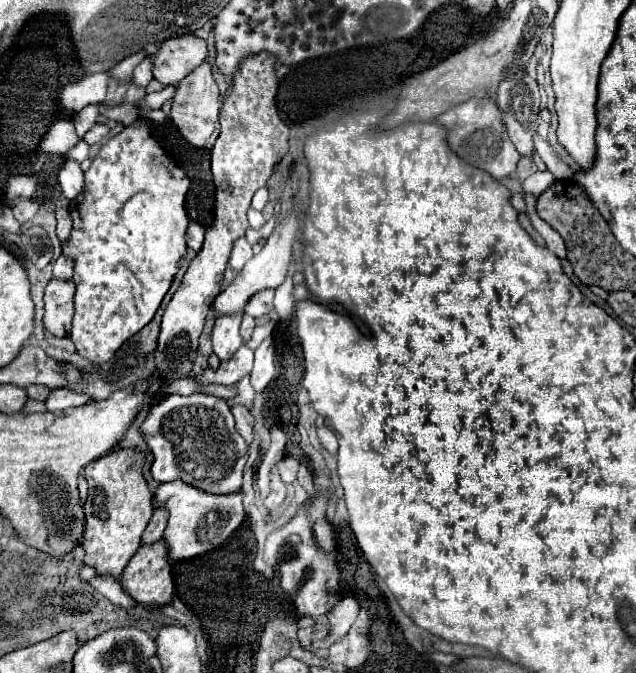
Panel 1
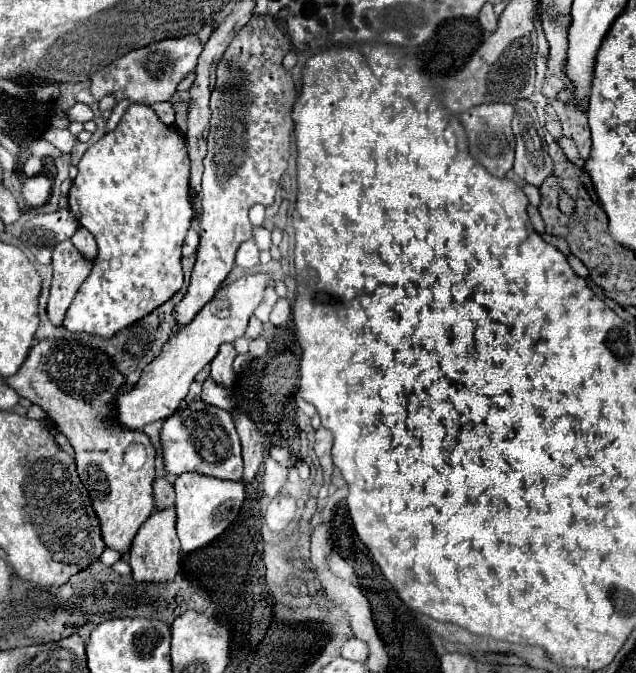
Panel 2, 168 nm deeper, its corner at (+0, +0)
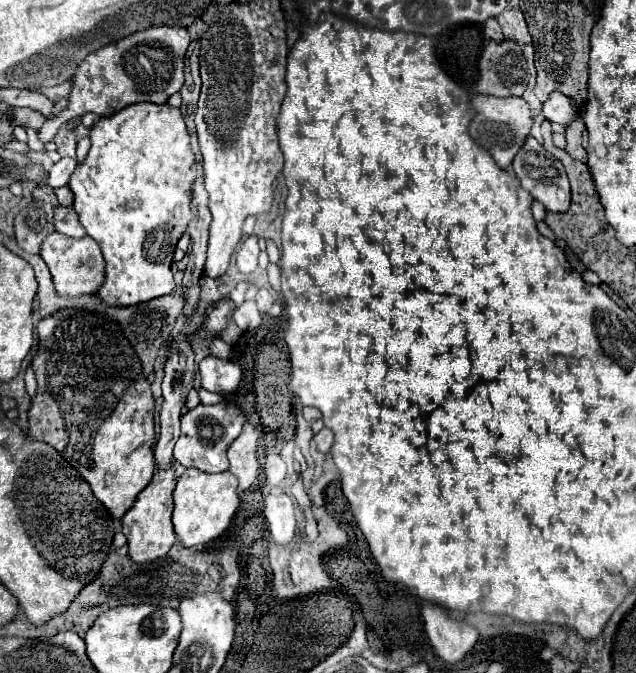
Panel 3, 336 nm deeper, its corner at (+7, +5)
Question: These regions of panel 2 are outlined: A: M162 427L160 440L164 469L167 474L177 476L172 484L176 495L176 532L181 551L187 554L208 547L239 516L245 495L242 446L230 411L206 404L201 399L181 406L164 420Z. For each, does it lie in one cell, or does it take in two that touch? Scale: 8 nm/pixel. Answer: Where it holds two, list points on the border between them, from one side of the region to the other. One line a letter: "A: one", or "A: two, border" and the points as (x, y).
A: two, border (177, 476), (180, 473), (195, 471), (202, 475), (219, 479), (241, 481)

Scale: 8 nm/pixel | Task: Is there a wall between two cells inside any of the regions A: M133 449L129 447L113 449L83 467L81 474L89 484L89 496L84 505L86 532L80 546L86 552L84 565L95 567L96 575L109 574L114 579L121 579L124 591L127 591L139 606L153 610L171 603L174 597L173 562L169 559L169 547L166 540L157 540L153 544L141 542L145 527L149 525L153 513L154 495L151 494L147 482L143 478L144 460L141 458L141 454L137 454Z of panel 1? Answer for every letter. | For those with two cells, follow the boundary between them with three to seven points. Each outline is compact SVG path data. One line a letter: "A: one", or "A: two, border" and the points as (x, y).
A: two, border (142, 543), (122, 569), (120, 578)

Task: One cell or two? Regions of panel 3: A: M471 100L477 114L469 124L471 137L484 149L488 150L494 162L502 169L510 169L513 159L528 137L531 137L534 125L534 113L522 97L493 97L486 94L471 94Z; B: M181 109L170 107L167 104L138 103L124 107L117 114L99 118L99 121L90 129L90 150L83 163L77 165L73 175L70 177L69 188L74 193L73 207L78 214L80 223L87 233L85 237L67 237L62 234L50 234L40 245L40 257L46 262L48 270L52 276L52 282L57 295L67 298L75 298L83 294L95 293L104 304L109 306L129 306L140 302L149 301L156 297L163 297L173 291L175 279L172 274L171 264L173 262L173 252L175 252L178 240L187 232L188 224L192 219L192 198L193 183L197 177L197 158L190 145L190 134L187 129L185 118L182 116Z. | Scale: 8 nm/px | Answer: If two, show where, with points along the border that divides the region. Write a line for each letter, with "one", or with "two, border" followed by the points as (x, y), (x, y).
A: one
B: two, border (87, 236), (97, 244), (104, 259), (104, 279), (97, 292)

